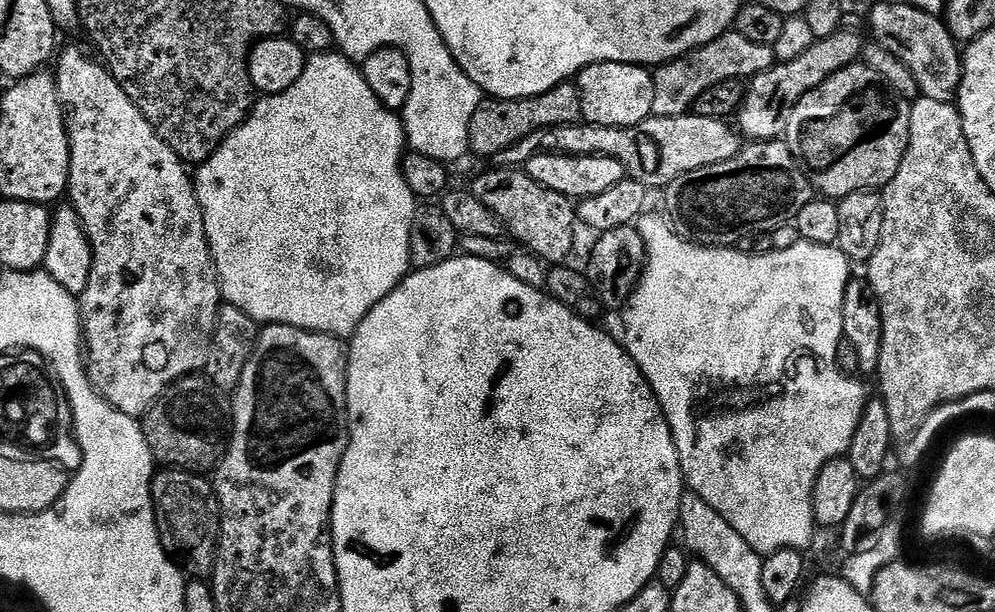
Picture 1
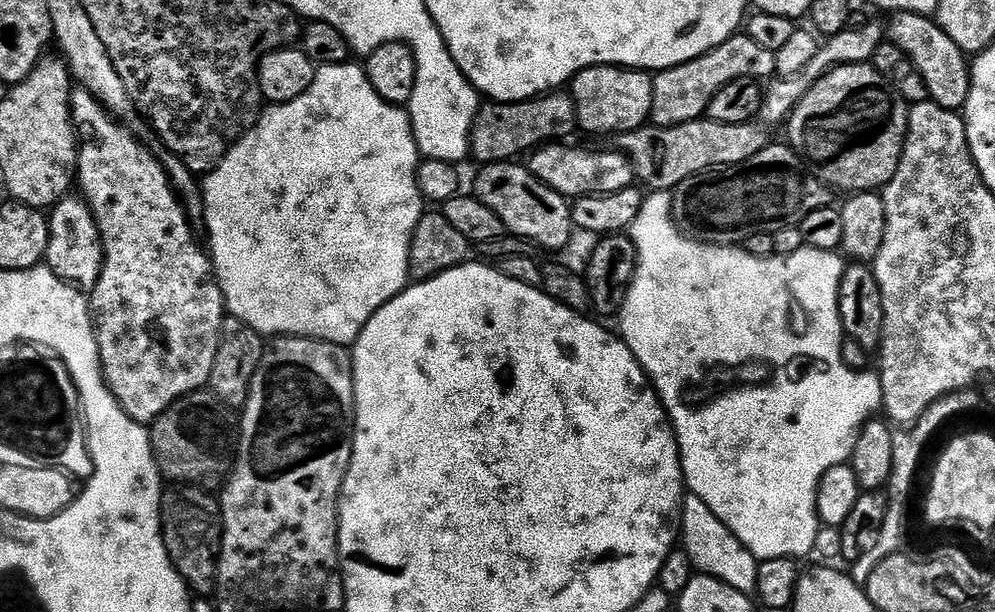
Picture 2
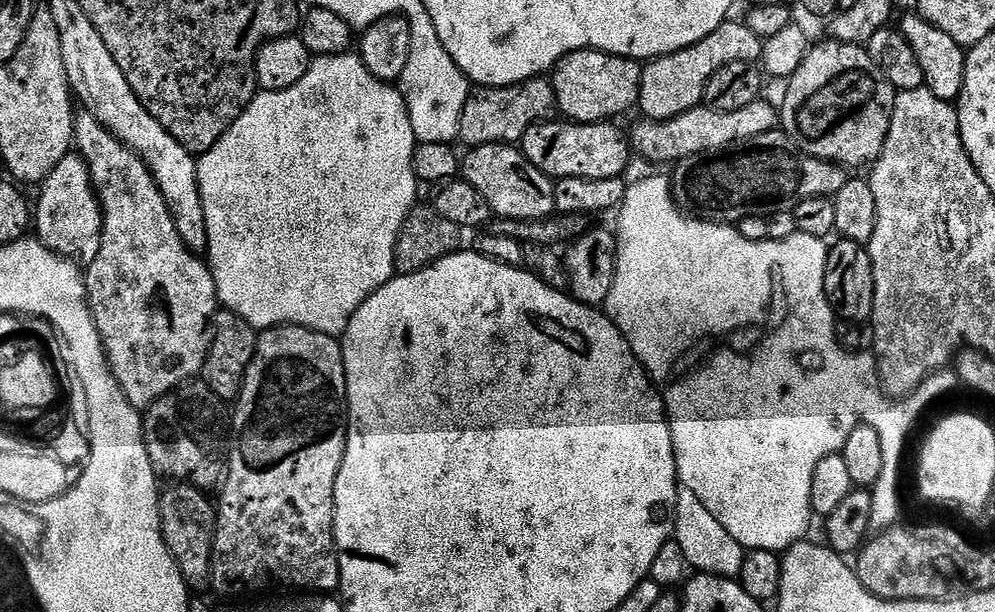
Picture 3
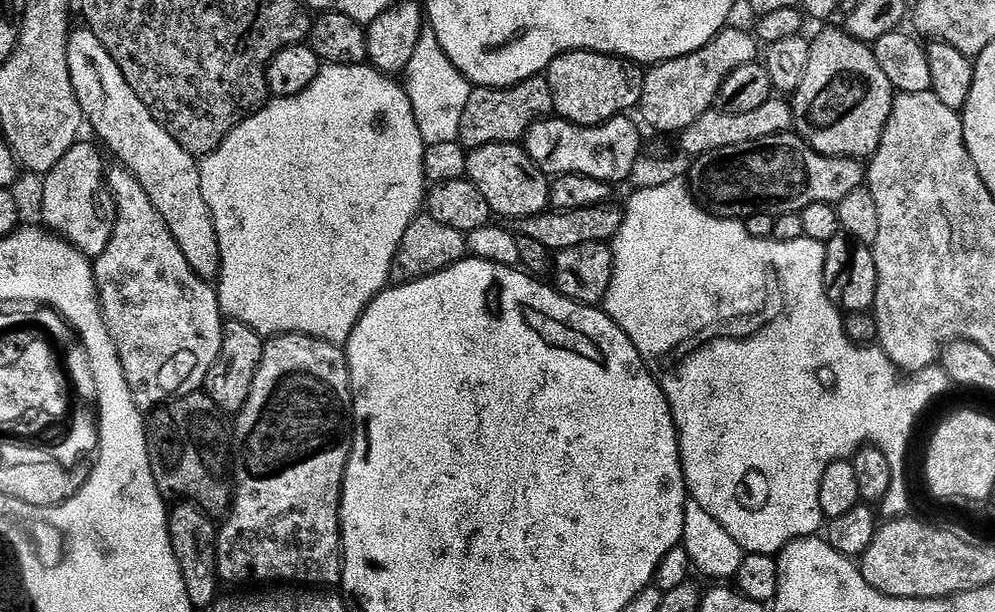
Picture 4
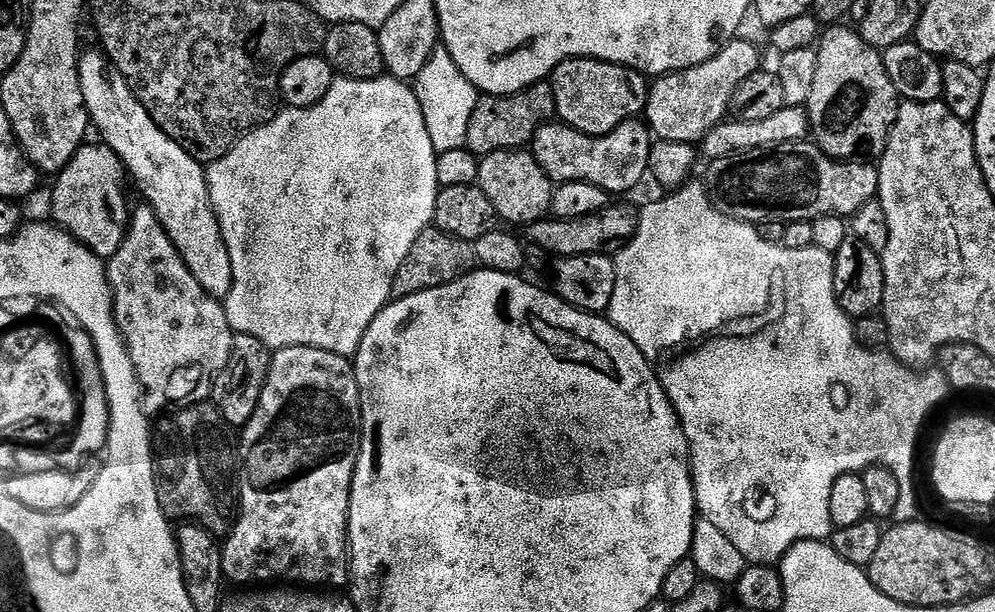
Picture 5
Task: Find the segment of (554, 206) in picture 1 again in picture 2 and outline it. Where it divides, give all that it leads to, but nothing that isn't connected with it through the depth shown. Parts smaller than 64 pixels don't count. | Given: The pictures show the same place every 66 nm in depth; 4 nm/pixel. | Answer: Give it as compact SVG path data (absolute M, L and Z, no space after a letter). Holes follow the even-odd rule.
M497 162L483 165L476 176L474 195L504 224L509 233L521 236L540 248L564 248L572 240L574 225L569 201L562 194L550 190L523 163Z

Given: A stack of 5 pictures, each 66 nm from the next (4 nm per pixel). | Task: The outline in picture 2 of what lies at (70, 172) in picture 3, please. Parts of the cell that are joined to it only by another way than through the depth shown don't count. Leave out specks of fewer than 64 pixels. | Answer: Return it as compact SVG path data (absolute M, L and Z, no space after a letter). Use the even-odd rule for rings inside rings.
M68 194L52 205L47 217L48 241L44 255L46 266L67 284L74 284L81 290L91 290L97 282L104 261L100 231L91 210L79 195Z

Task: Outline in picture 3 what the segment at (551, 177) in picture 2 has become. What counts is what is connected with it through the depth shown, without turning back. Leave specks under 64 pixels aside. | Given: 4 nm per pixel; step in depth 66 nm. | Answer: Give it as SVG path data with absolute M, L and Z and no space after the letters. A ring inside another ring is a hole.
M563 122L536 124L524 136L522 151L524 157L542 174L551 176L553 181L578 178L582 180L615 180L623 177L628 168L628 159L634 156L626 132L612 122L603 124L574 124Z

